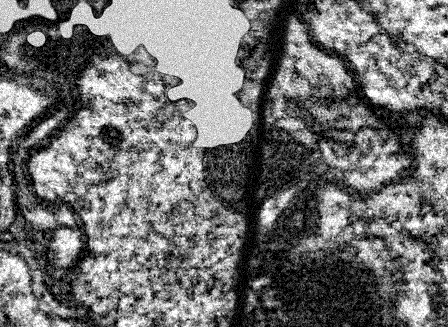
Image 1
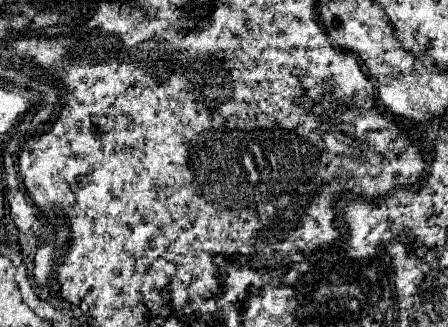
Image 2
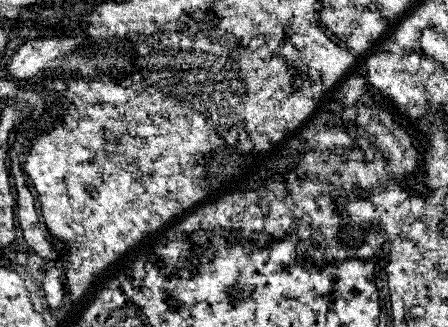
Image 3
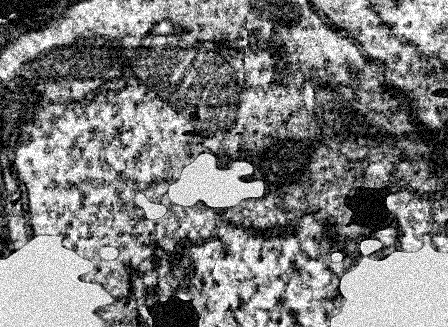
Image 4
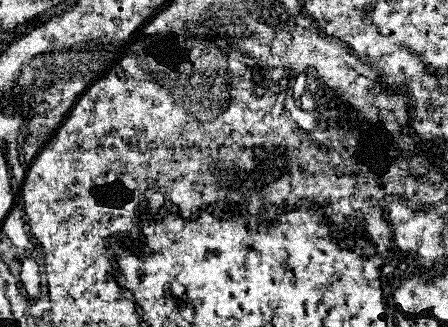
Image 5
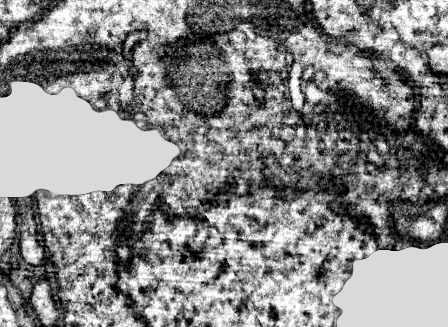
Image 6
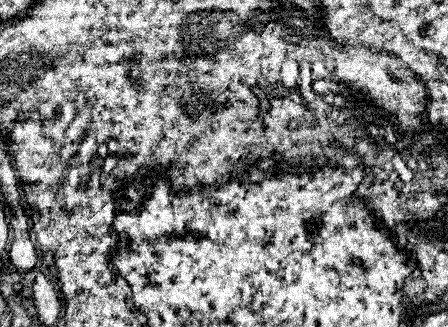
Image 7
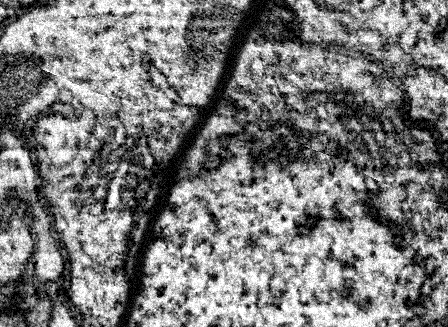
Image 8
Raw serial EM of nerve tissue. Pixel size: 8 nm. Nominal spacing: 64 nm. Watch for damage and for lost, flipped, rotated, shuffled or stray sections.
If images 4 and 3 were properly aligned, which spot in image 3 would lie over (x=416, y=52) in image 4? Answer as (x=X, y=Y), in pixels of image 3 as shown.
(x=402, y=47)

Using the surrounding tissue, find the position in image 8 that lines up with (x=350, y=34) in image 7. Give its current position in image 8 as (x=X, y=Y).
(x=321, y=31)

